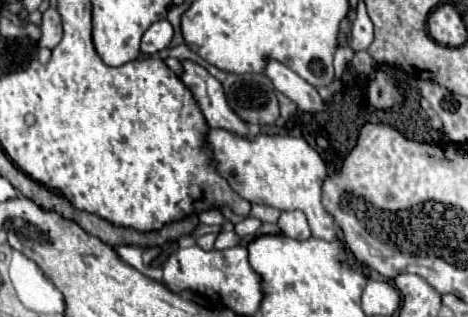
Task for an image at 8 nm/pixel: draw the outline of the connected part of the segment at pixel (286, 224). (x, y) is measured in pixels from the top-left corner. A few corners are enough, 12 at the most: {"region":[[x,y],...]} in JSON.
{"region":[[283,211],[277,225],[291,239],[311,237],[301,211]]}

